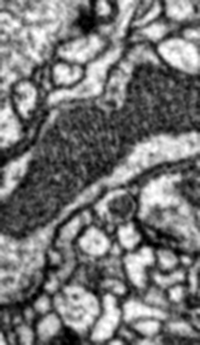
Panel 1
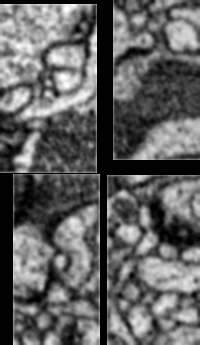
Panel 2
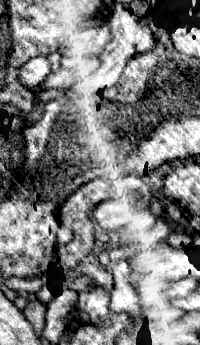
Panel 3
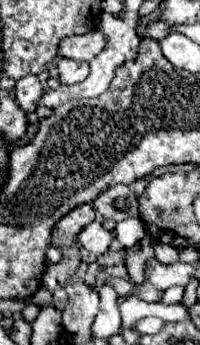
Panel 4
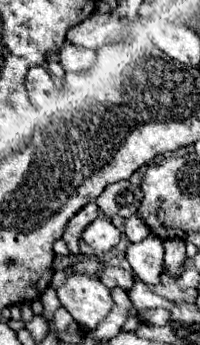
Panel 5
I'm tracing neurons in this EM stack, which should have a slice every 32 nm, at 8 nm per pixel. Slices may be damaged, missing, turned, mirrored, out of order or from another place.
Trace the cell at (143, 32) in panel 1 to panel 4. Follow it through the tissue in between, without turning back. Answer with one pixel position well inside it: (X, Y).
(157, 31)

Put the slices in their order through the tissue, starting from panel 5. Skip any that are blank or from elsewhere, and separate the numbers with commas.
5, 1, 4, 3, 2

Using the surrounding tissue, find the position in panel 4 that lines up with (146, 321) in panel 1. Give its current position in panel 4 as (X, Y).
(146, 320)

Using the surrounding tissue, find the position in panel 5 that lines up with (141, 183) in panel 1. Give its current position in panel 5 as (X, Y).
(143, 174)

